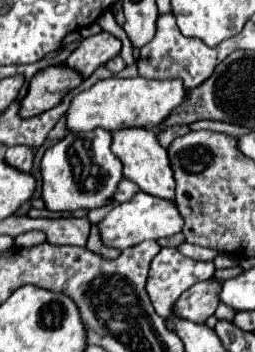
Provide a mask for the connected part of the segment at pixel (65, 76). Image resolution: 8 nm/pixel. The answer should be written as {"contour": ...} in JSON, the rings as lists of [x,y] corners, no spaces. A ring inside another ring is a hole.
{"contour":[[[64,63],[38,71],[30,79],[28,95],[20,105],[20,115],[28,119],[56,107],[62,101],[62,97],[80,83],[82,83],[82,75]]]}

